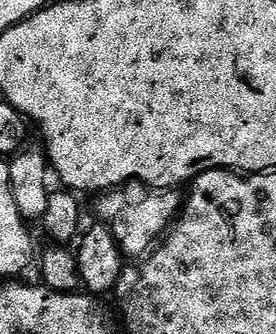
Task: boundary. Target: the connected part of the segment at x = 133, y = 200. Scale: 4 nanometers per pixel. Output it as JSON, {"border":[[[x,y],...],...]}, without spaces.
{"border":[[[126,184],[116,190],[106,190],[98,197],[101,199],[97,202],[96,221],[106,226],[111,236],[115,236],[126,259],[140,259],[154,249],[158,239],[174,225],[175,219],[180,215],[183,198],[177,193],[176,189],[155,190],[140,184]]]}

